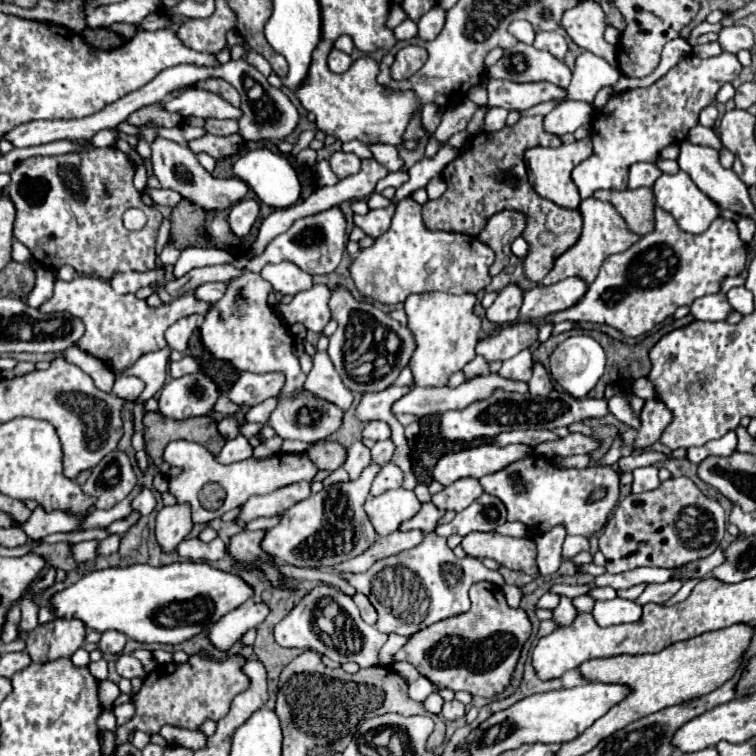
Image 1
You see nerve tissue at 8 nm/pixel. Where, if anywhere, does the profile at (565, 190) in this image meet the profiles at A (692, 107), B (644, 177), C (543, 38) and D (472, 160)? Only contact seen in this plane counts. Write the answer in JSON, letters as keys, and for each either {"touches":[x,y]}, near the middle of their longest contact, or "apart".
{"A":{"touches":[577,164]},"B":"apart","C":"apart","D":{"touches":[533,186]}}

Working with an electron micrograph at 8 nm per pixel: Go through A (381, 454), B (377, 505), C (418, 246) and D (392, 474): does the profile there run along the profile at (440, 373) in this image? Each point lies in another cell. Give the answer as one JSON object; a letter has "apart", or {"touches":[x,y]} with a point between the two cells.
{"A":"apart","B":"apart","C":{"touches":[437,291]},"D":"apart"}

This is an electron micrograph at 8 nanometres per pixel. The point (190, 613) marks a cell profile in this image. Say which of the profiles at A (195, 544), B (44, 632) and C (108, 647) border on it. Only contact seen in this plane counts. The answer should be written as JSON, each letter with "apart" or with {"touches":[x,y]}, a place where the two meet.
{"A":{"touches":[198,561]},"B":{"touches":[74,618]},"C":{"touches":[117,631]}}

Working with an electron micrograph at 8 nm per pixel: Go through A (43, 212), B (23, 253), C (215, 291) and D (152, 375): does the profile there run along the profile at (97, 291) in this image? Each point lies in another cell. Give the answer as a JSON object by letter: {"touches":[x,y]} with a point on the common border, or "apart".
{"A":{"touches":[94,276]},"B":"apart","C":{"touches":[198,301]},"D":{"touches":[153,351]}}

